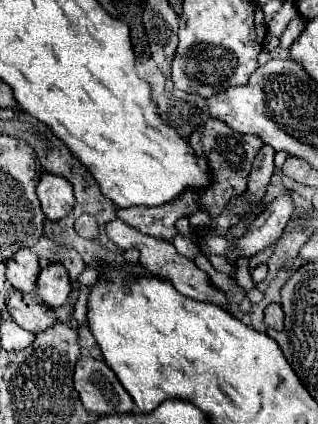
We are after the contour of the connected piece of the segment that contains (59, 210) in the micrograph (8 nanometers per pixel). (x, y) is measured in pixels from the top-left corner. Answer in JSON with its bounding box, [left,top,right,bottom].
[37,174,73,222]

